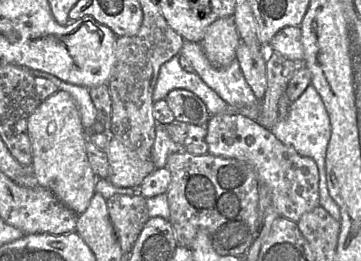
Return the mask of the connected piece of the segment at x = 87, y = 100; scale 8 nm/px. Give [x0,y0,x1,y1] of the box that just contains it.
[28,69,97,129]

